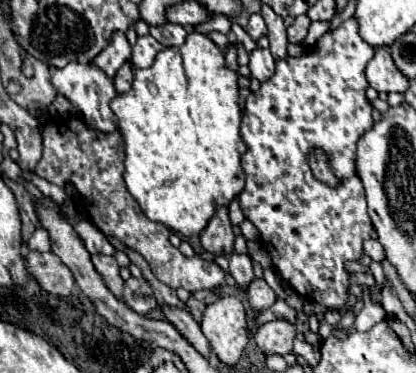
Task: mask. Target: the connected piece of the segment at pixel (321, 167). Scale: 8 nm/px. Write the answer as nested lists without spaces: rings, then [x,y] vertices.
[[[315,150],[313,154],[309,154],[309,164],[311,170],[315,174],[315,178],[321,178],[321,182],[325,182],[327,186],[337,186],[337,178],[331,174],[327,162],[325,162],[325,154],[321,154],[321,150]]]

